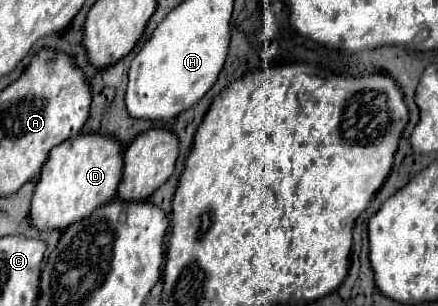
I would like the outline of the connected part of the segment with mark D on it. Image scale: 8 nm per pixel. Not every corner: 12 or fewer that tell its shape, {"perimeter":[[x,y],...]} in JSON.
{"perimeter":[[82,134],[50,150],[30,208],[66,230],[116,198],[122,146]]}

